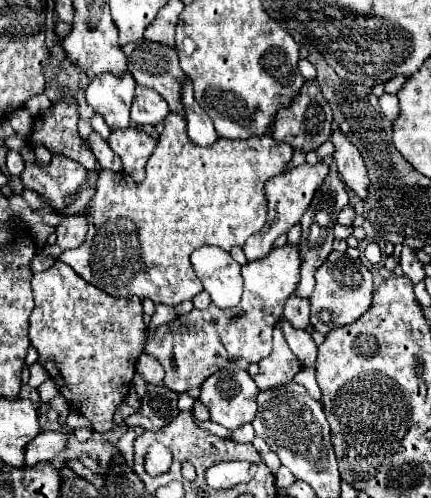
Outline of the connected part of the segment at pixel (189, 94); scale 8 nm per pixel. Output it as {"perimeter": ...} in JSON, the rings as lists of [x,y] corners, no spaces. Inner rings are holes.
{"perimeter":[[[188,80],[184,82],[182,102],[184,102],[184,110],[186,110],[186,122],[188,122],[188,136],[190,136],[190,140],[194,144],[198,144],[198,146],[210,146],[210,144],[214,144],[220,136],[216,134],[216,130],[214,130],[212,120],[208,118],[208,114],[194,100],[192,84]]]}

